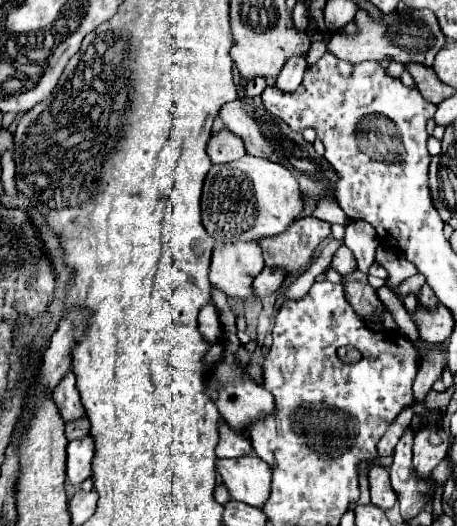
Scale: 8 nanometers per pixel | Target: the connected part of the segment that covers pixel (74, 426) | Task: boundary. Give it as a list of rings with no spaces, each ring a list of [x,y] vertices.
[[[80,417],[80,419],[74,419],[74,421],[68,421],[66,423],[66,437],[72,441],[72,439],[82,439],[90,433],[90,421],[88,417]]]

